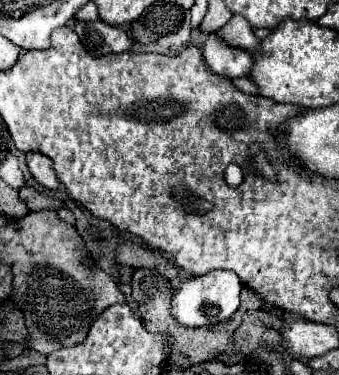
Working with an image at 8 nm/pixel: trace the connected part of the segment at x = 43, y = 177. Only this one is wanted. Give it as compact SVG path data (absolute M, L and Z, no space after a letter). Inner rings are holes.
M29 152L27 154L27 166L39 184L43 184L45 188L51 188L51 190L57 188L57 176L55 176L55 170L53 170L51 160L47 156Z

